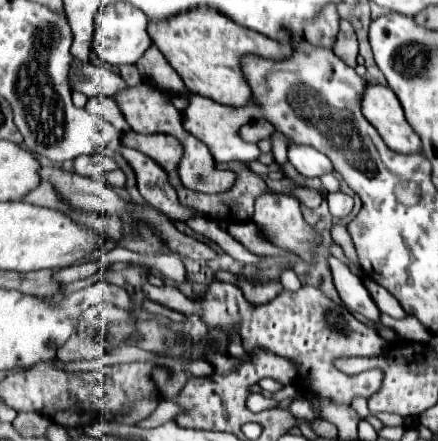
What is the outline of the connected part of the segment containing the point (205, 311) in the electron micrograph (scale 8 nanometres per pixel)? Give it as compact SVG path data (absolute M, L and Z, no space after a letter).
M211 280L207 292L201 300L189 300L181 294L179 288L171 284L141 286L147 300L153 300L165 308L181 312L185 316L199 314L209 326L221 328L227 334L239 332L243 338L243 348L249 352L253 348L267 348L283 358L291 358L299 366L301 378L297 380L297 388L301 392L317 392L323 398L331 398L335 402L349 404L353 396L369 398L379 392L383 384L383 372L371 370L357 376L347 376L333 366L335 358L341 356L377 356L385 348L385 340L371 328L359 322L347 308L329 300L319 288L303 284L297 292L281 292L271 302L261 306L251 306L241 288L237 284Z

